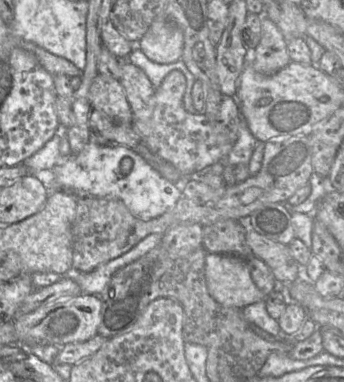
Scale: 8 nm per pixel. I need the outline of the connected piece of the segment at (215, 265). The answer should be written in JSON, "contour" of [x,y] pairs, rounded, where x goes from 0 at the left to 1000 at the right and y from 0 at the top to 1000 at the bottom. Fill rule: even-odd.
{"contour":[[[602,660],[596,733],[608,770],[654,804],[703,809],[776,775],[733,736],[718,681],[695,670]]]}

